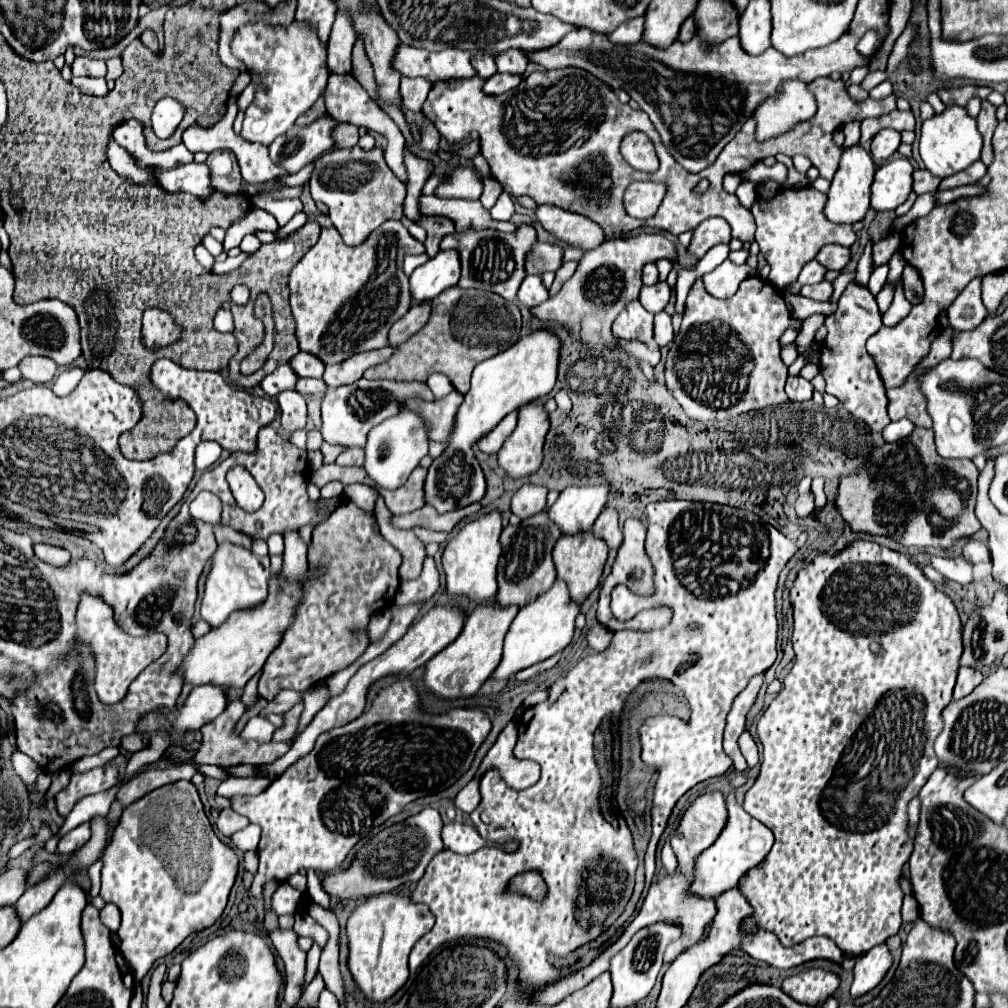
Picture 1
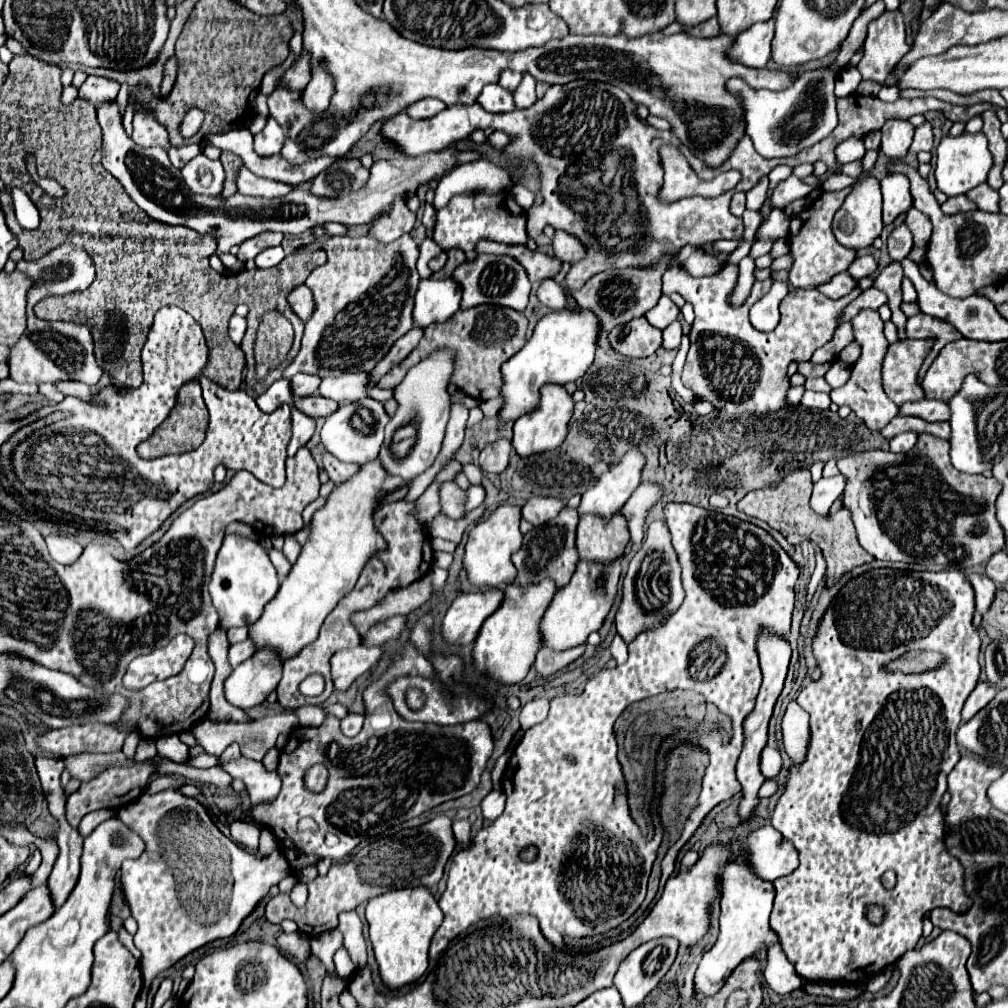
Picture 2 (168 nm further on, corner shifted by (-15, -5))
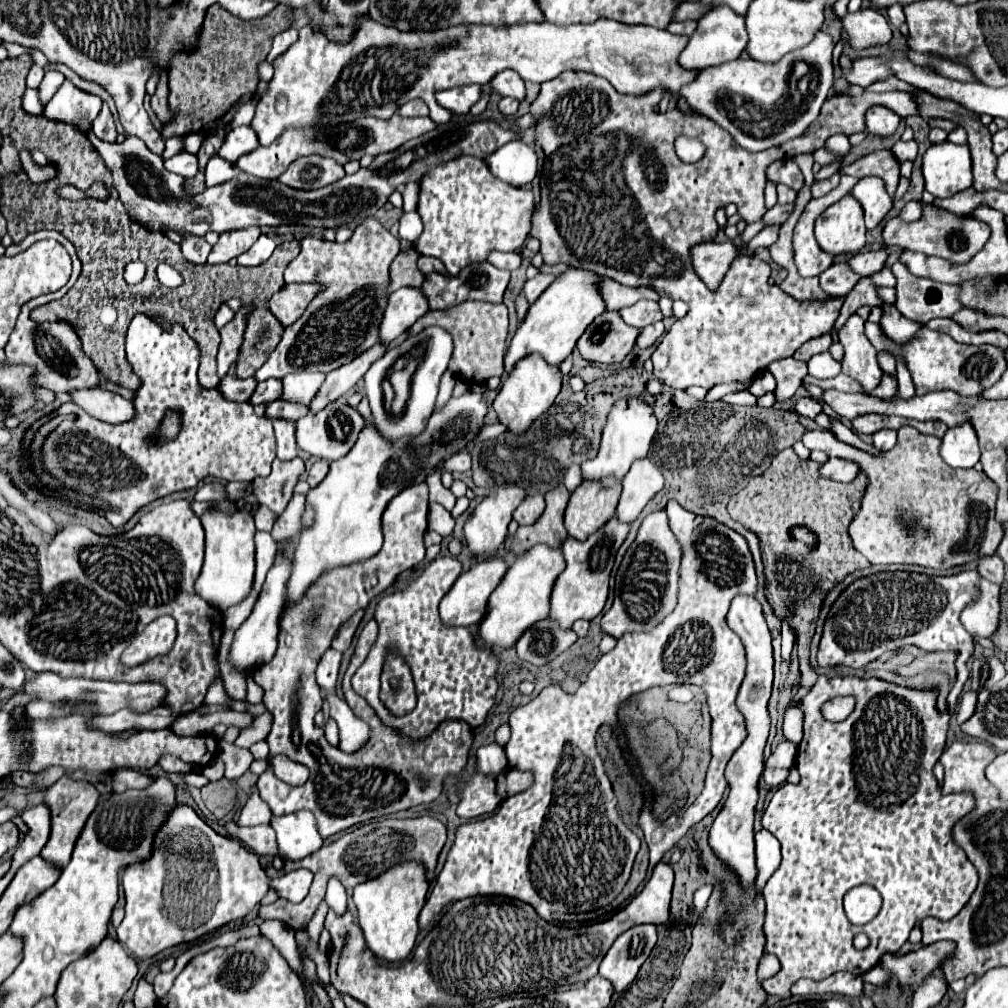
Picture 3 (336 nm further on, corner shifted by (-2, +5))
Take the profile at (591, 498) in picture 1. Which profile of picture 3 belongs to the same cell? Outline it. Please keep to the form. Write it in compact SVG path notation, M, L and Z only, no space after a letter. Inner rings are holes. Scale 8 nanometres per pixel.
M622 397L614 403L614 407L608 413L608 421L602 429L602 437L600 437L600 449L596 453L594 459L588 459L582 463L582 475L584 479L600 479L600 477L608 477L614 475L618 479L624 477L624 473L630 469L630 465L636 459L646 457L652 439L656 435L656 417L652 407L640 399L640 397Z

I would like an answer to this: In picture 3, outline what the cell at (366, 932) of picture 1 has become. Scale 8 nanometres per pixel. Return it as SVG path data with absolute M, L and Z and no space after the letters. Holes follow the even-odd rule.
M404 861L402 865L390 867L376 879L356 885L354 889L354 903L358 909L358 923L364 931L366 945L384 961L398 963L404 961L418 937L418 915L424 907L428 893L428 879L426 869L418 861Z

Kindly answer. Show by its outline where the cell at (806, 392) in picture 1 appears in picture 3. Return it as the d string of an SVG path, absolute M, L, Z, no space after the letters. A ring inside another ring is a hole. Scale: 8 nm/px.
M804 397L804 399L798 399L796 401L796 413L798 415L802 415L802 417L808 417L808 419L816 419L816 415L820 415L820 411L822 411L822 405L820 403L816 403L816 401L812 401L812 399L808 399L808 397Z

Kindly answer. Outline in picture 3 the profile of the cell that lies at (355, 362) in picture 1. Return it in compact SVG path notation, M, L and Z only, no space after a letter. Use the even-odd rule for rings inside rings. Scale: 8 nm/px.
M292 373L282 379L282 399L308 405L324 381L322 373Z

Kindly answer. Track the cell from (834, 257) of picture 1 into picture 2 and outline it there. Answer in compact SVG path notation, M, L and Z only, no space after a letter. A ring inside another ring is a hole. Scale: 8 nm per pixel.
M865 255L865 257L857 257L851 267L847 269L847 273L853 277L853 279L861 279L861 277L869 277L873 271L877 269L877 261L871 257L871 255Z

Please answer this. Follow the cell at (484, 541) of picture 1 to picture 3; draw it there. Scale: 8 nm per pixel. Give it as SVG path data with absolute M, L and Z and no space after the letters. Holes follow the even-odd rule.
M498 487L474 509L464 525L464 537L474 553L496 553L508 535L514 509L526 497L522 487Z

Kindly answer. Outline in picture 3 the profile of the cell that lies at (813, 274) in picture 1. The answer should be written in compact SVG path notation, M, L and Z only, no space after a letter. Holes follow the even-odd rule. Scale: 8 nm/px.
M836 263L836 265L828 267L820 275L820 287L828 295L832 295L832 297L844 297L844 295L848 295L858 281L860 281L858 273L854 273L848 263Z

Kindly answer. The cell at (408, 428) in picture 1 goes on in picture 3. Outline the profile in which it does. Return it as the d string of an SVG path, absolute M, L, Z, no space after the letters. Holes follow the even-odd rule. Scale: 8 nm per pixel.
M432 325L432 327L424 329L424 331L420 331L418 335L412 335L412 337L408 337L408 339L404 339L400 345L390 347L390 349L382 355L382 359L378 359L378 361L368 369L368 373L364 375L364 391L366 391L366 397L368 397L368 401L370 401L372 419L374 419L376 427L382 431L384 437L388 437L390 441L398 441L398 439L402 439L404 435L416 437L418 433L424 431L424 427L426 427L426 423L428 423L428 417L430 417L432 411L434 411L434 403L436 403L436 395L438 395L438 383L440 383L442 373L444 373L446 367L448 367L448 361L450 361L450 357L452 357L452 349L454 349L454 347L452 347L452 337L450 337L450 333L446 333L446 329L438 329L436 325ZM416 345L418 345L418 347L424 347L426 355L424 355L424 359L422 359L422 363L418 365L416 373L412 375L410 397L408 397L408 401L406 401L406 409L404 409L404 413L402 413L400 417L388 417L388 413L386 413L386 409L384 409L382 381L384 381L384 377L386 377L386 371L394 365L394 361L396 361L402 353L410 351L410 349L416 347Z

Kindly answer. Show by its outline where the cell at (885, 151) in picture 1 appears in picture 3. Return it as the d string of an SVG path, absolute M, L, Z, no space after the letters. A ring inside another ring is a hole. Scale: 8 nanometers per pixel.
M880 105L872 107L866 113L866 129L872 135L888 137L898 129L898 123L900 123L900 117L894 111L890 111L886 107L880 107Z

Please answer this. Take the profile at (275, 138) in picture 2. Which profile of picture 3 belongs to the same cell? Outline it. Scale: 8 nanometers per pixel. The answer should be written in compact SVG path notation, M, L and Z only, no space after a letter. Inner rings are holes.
M234 127L228 131L222 147L218 149L218 157L228 163L236 163L238 157L254 151L258 147L258 137L250 127Z

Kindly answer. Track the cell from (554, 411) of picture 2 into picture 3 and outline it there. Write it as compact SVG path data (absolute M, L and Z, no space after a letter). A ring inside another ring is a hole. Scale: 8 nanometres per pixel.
M532 353L530 357L524 357L522 361L518 361L518 365L514 365L492 407L496 409L500 423L504 423L512 433L522 433L530 427L534 419L538 419L544 411L552 407L556 395L560 393L560 387L562 387L560 369L546 365L544 357Z

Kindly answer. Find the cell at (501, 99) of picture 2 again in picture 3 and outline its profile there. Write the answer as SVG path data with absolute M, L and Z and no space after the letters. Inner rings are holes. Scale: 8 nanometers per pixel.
M464 85L454 89L444 89L436 93L438 105L448 109L454 115L466 115L470 107L480 99L480 85Z

